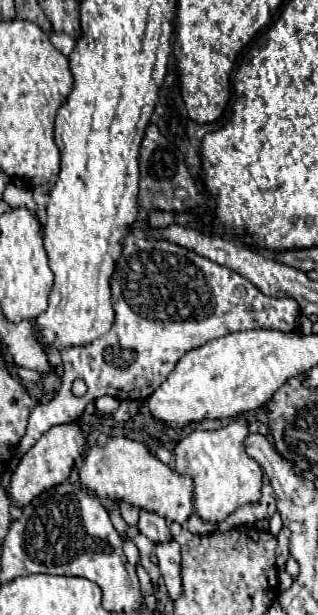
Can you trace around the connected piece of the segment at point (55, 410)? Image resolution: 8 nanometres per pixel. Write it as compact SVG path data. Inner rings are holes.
M129 232L123 240L123 254L117 260L115 274L111 278L111 302L115 308L115 324L113 328L97 338L87 348L67 348L61 352L63 358L63 378L59 392L47 402L37 404L37 408L29 416L27 434L19 444L19 456L23 456L51 426L65 424L77 420L89 402L93 402L99 396L113 396L117 400L145 400L149 398L167 378L167 374L175 368L179 358L203 344L207 344L213 338L227 336L231 332L239 330L279 330L279 332L295 332L297 330L297 316L301 314L299 304L293 298L271 298L265 296L261 290L257 290L247 278L237 274L235 270L227 266L219 266L193 250L187 250L179 244L167 242L163 238L147 238L137 236L135 232ZM75 378L83 378L87 384L87 394L81 398L75 398L71 394L71 384Z

